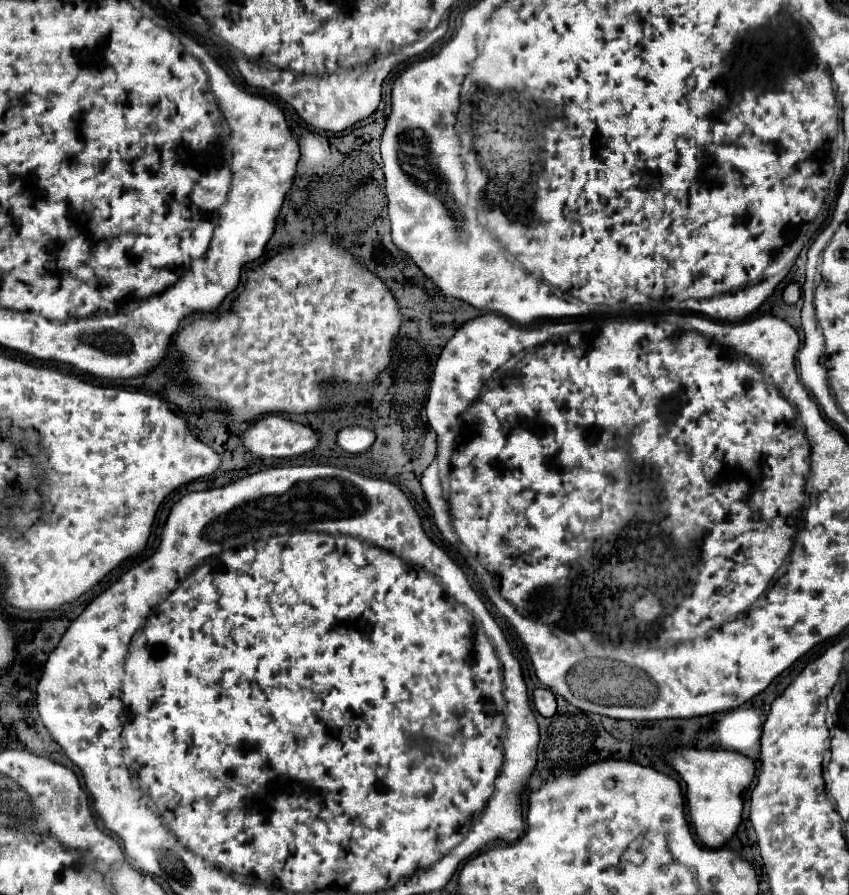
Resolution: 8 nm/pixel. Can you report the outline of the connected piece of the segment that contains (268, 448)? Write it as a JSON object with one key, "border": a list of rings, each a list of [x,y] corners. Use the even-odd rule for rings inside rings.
{"border":[[[266,416],[244,432],[244,446],[258,458],[290,458],[314,450],[318,436],[304,424]]]}

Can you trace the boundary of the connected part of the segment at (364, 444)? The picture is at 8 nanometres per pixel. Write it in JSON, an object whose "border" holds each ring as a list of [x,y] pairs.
{"border":[[[344,428],[338,432],[338,446],[350,454],[362,454],[374,444],[376,434],[368,428]]]}

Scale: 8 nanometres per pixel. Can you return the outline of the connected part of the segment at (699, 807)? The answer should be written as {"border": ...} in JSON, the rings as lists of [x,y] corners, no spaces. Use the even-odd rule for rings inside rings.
{"border":[[[680,748],[666,754],[666,762],[684,778],[688,792],[688,812],[690,820],[696,828],[698,838],[710,846],[724,846],[732,834],[736,832],[742,820],[744,792],[754,776],[754,762],[732,750],[696,750],[696,748]]]}

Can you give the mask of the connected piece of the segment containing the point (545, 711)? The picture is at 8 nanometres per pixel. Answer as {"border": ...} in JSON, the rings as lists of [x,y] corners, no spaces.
{"border":[[[536,688],[534,690],[534,704],[536,704],[536,710],[542,716],[552,716],[556,712],[556,698],[546,688]]]}

